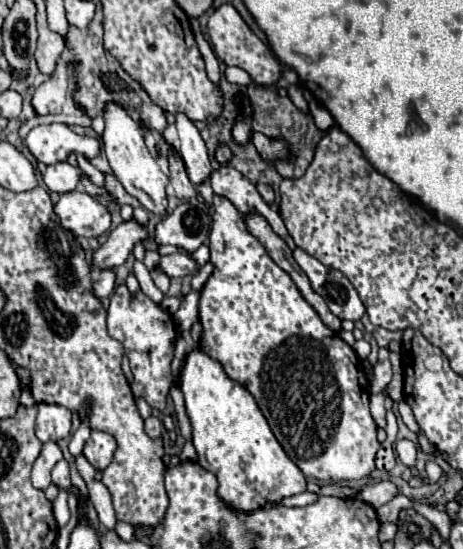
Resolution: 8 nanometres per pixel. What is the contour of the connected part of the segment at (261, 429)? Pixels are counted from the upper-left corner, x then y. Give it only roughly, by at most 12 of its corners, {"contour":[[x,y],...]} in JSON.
{"contour":[[186,355],[198,463],[240,513],[306,491],[250,391]]}

